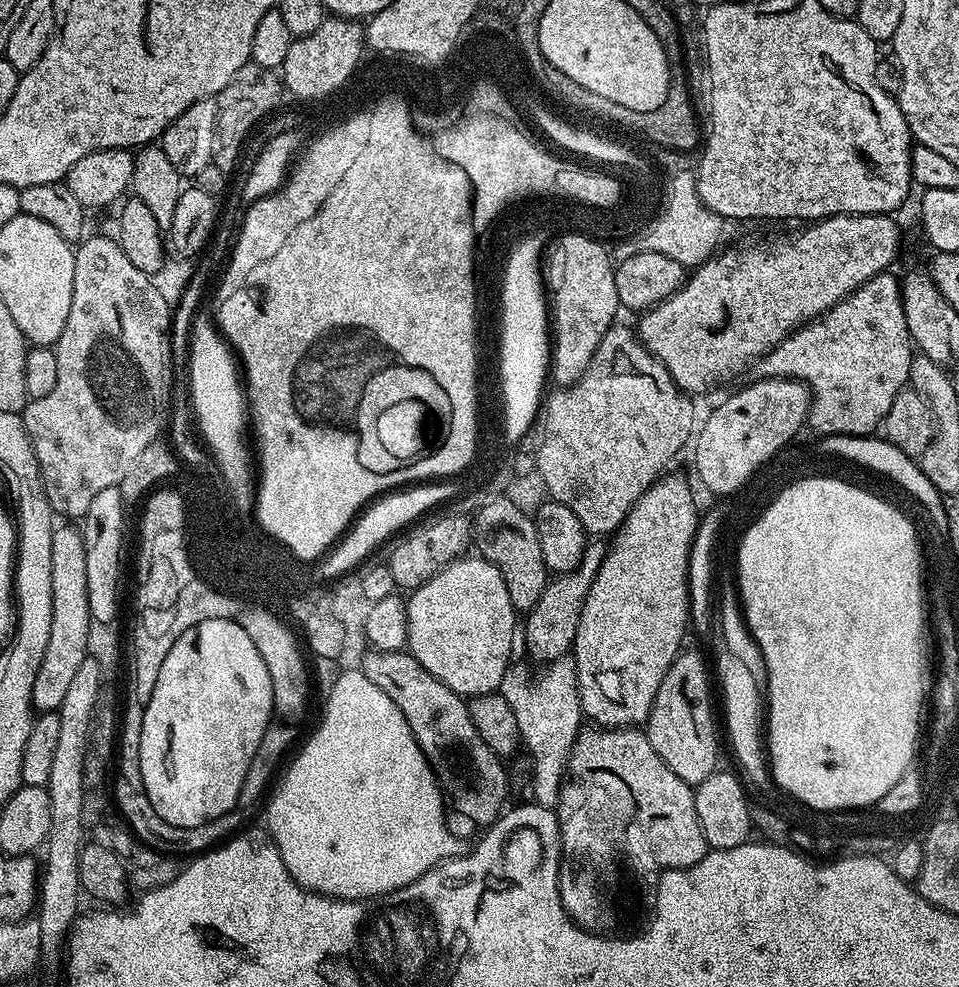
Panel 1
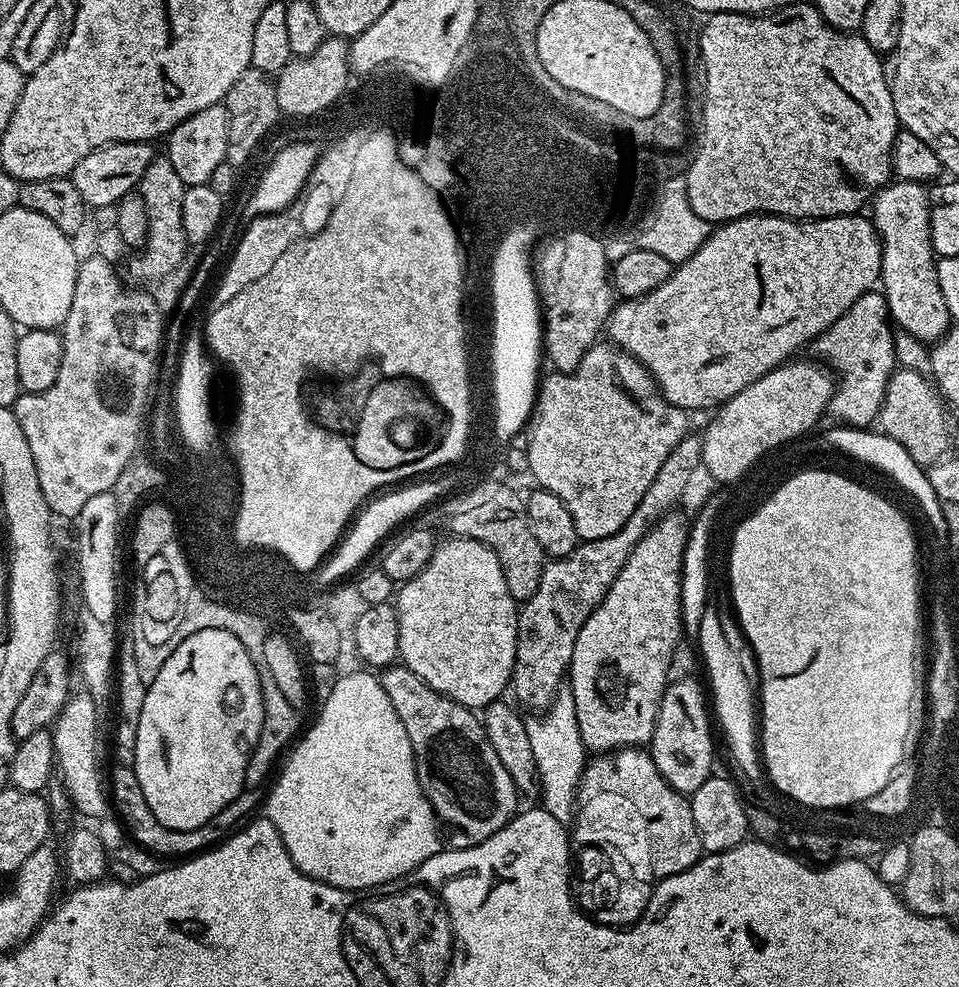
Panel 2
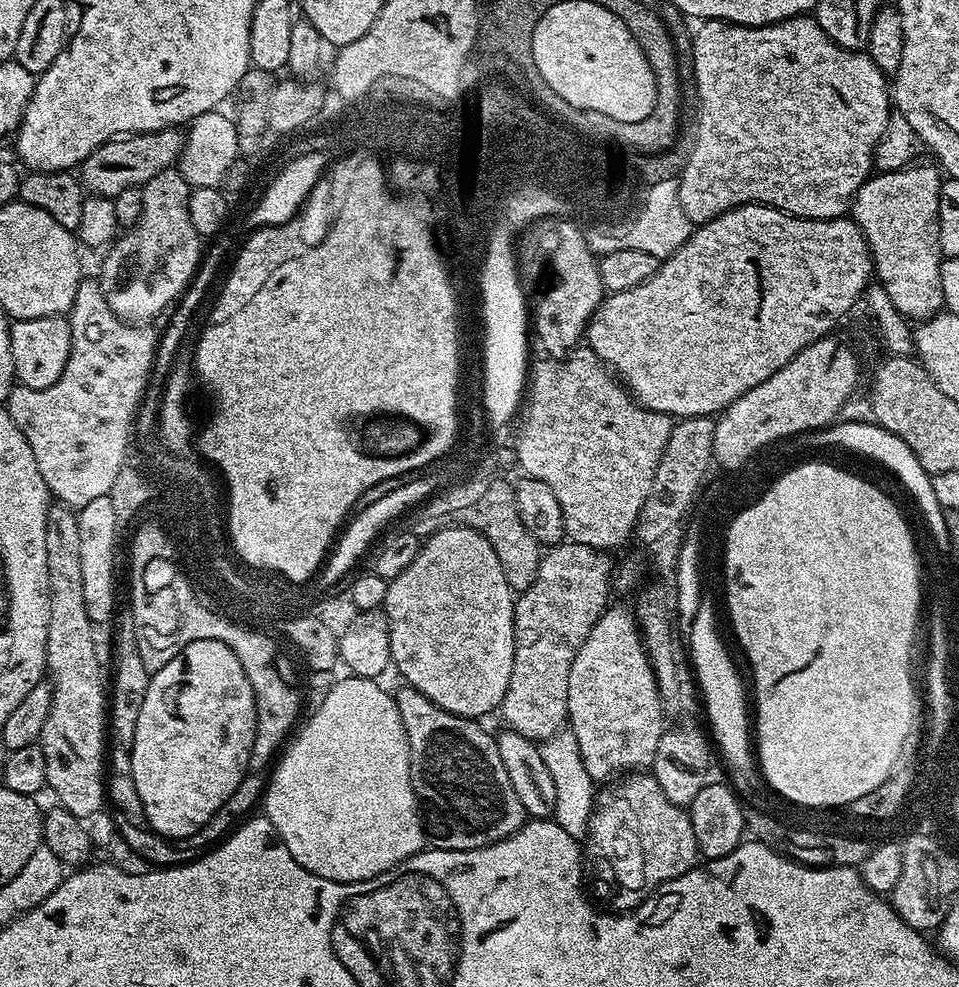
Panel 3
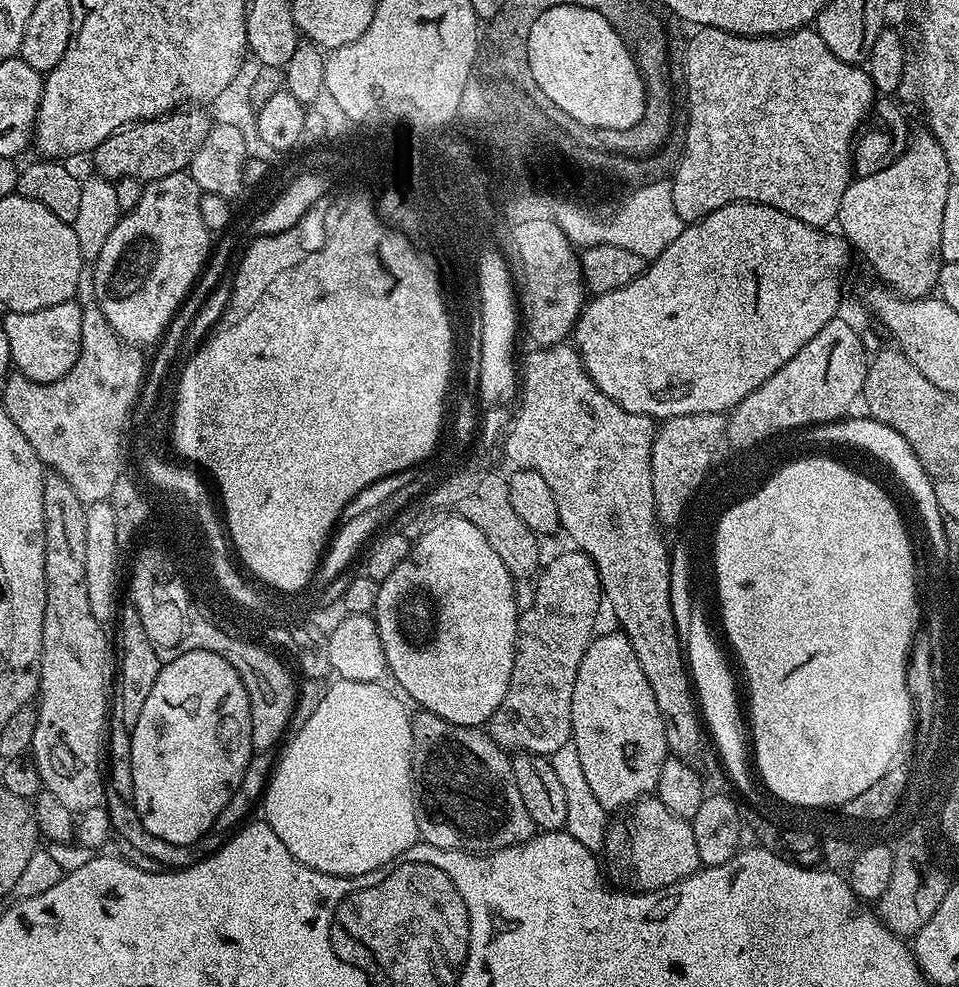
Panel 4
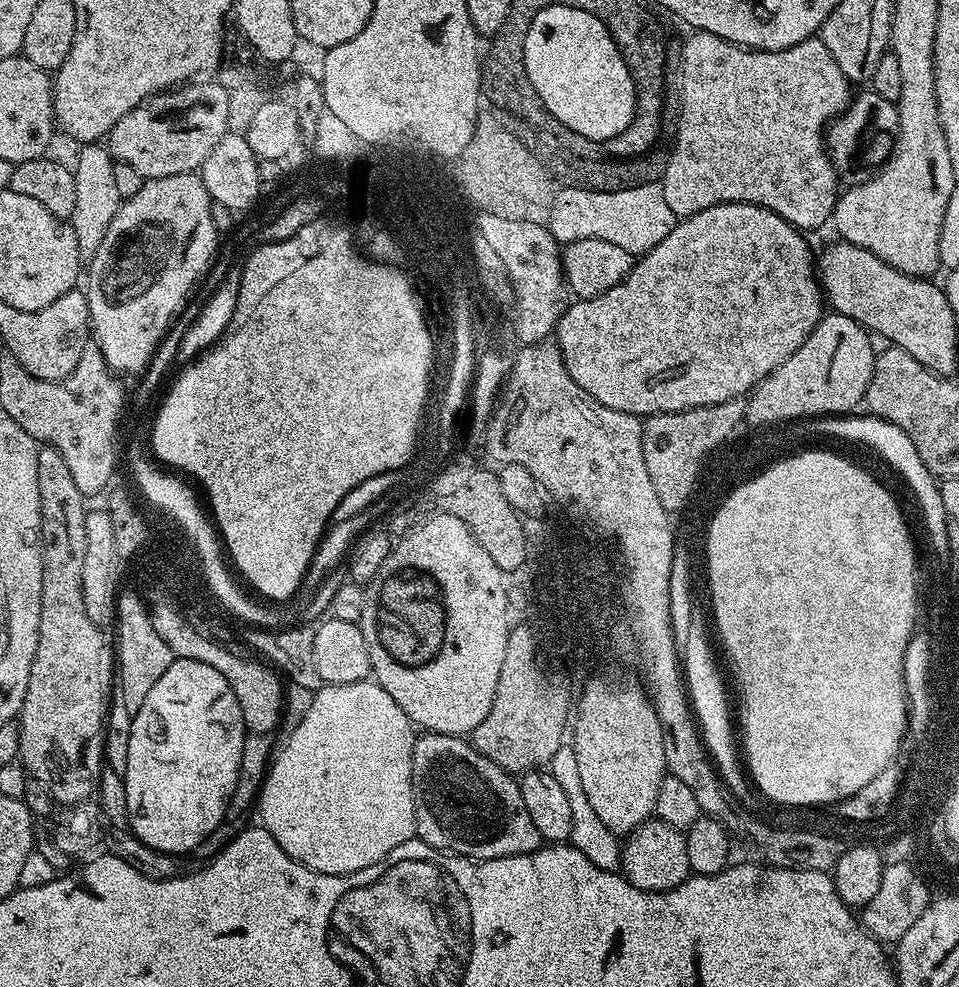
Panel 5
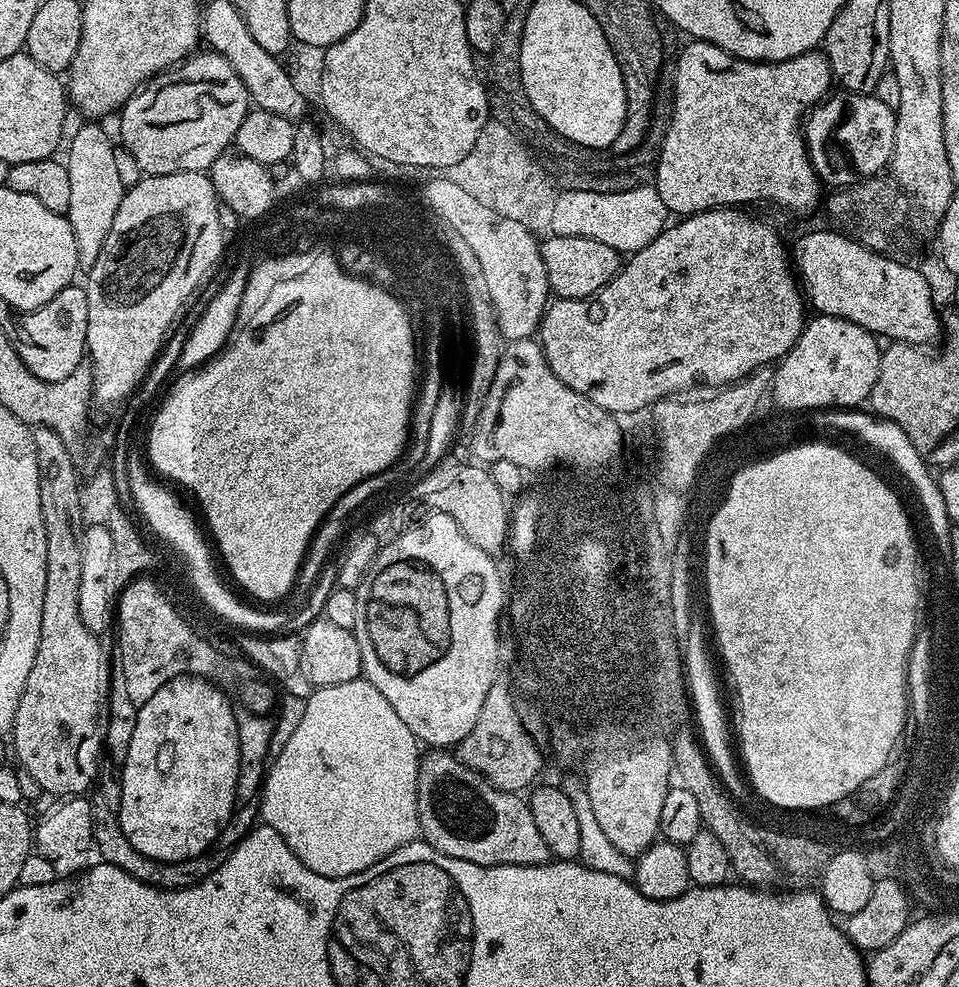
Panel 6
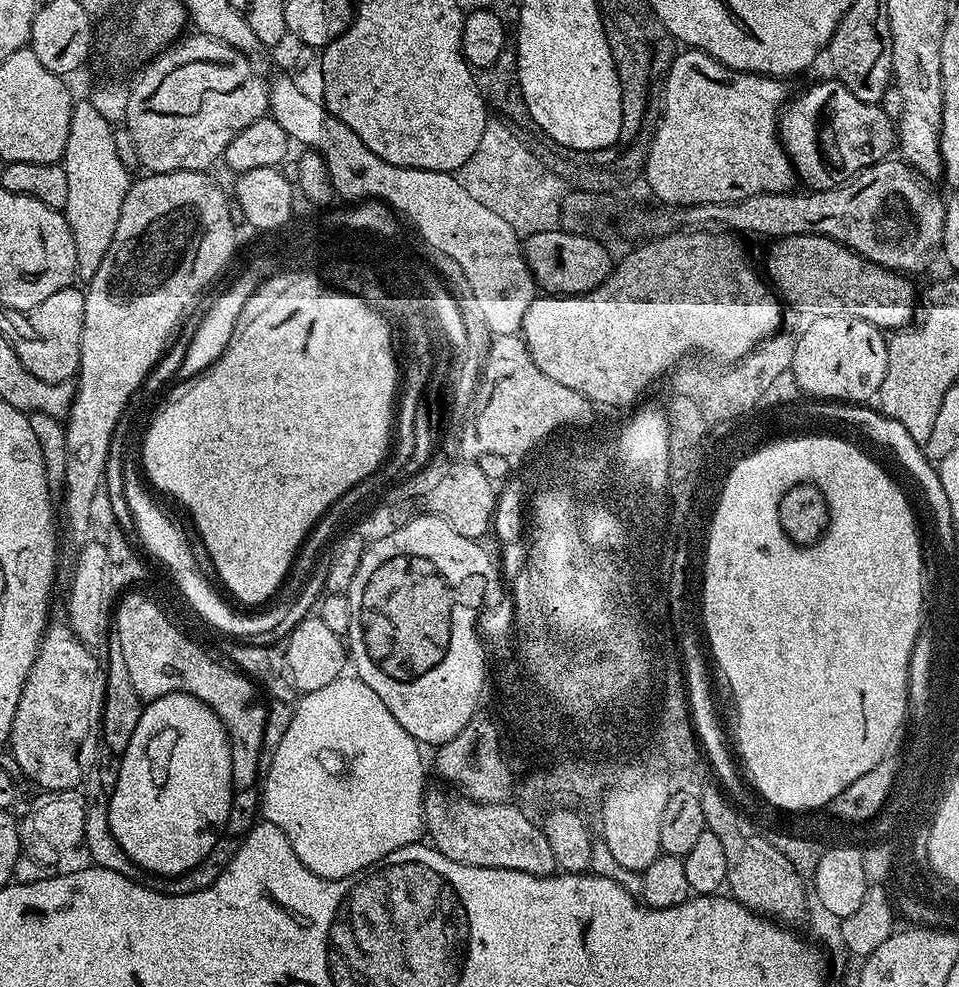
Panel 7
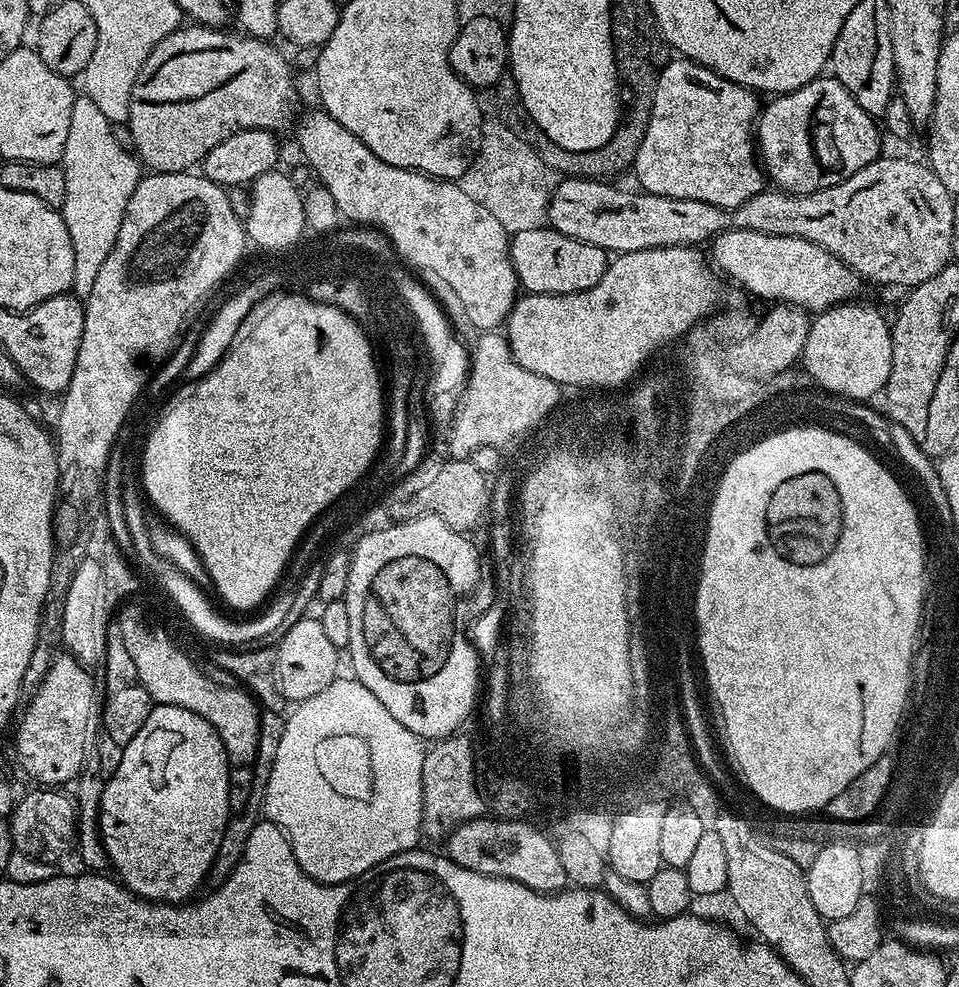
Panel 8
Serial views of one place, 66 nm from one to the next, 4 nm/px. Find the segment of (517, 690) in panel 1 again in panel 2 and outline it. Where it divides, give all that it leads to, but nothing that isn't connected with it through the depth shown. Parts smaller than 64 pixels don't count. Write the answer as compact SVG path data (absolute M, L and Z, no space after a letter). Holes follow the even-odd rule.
M571 691L557 692L550 707L533 716L536 717L526 723L526 734L530 734L530 750L534 754L534 766L540 781L539 799L545 810L568 826L576 816L576 801L586 763L586 749L578 730L578 714L574 710Z

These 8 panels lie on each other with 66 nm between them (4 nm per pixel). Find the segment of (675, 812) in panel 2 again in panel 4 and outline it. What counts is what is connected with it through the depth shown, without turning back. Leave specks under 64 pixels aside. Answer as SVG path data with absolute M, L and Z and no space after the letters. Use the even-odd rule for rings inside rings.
M655 798L636 801L624 815L628 814L609 827L603 846L603 851L608 852L608 864L612 867L613 874L624 883L621 885L625 889L638 893L662 890L698 871L701 867L698 845L694 843L694 830L689 821L670 814L670 810L666 810L666 806L662 806L662 802Z

